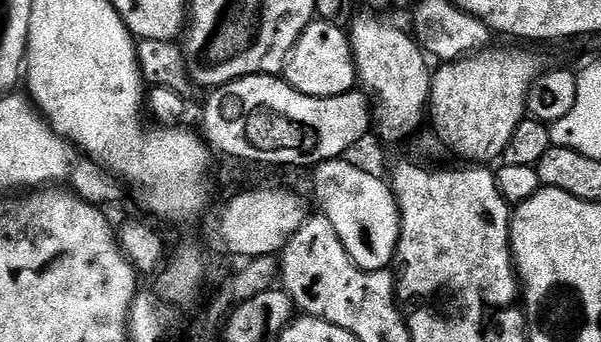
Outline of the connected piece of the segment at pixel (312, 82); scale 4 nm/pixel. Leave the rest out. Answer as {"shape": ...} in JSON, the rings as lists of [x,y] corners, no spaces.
{"shape":[[[314,19],[302,31],[298,43],[290,51],[284,65],[283,80],[287,81],[302,95],[333,97],[353,92],[357,88],[356,64],[352,58],[352,42],[349,34],[340,30],[335,21]]]}

